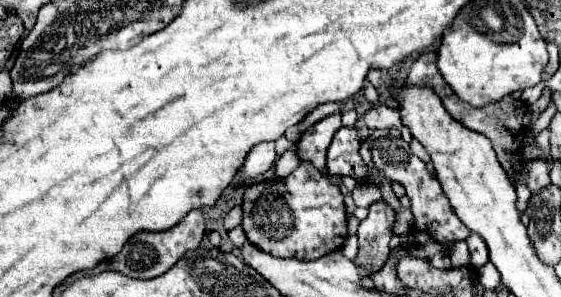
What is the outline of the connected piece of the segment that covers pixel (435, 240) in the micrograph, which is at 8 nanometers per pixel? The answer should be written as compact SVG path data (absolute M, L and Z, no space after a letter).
M397 128L393 130L373 130L373 134L369 134L367 144L371 146L371 158L375 168L391 178L391 180L399 180L405 190L407 196L411 198L411 212L415 216L415 230L413 230L413 238L417 244L421 244L421 250L413 250L415 256L419 258L431 258L433 254L441 252L441 250L449 250L451 246L447 244L455 244L457 240L465 240L471 232L469 228L457 218L457 214L453 214L449 200L441 188L441 184L437 182L437 178L425 168L425 162L419 160L415 154L411 154L409 144L401 138L401 132Z

